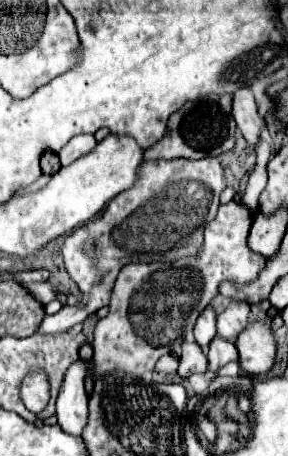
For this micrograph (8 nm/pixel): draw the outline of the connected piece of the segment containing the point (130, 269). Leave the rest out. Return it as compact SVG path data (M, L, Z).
M230 201L226 205L220 205L216 219L204 227L204 247L200 253L196 253L192 257L182 257L174 263L158 263L158 261L156 263L128 263L126 267L122 267L122 271L116 279L116 285L112 289L112 297L110 297L110 305L108 305L110 311L104 319L100 319L96 323L96 329L94 329L92 359L90 361L78 359L76 363L70 365L70 369L64 375L64 381L62 381L58 399L56 399L56 417L58 417L58 425L66 433L82 435L82 427L88 421L88 397L84 391L86 375L106 375L112 371L126 371L126 373L142 375L144 371L154 369L156 361L162 355L178 353L178 347L184 341L184 333L196 323L198 315L204 309L204 299L206 299L206 307L208 307L210 301L218 295L218 287L222 281L246 285L258 277L266 259L248 247L250 225L252 225L250 209L246 205L238 205L238 203Z

